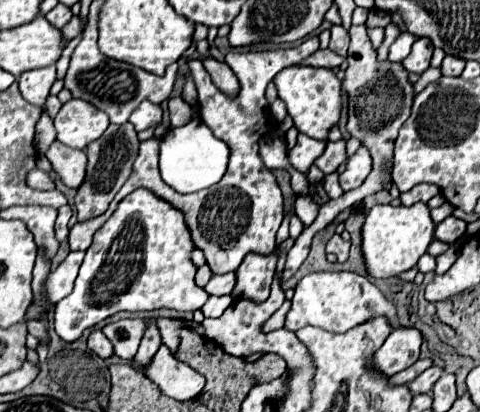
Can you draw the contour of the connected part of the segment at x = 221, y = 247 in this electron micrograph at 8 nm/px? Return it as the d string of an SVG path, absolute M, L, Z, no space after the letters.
M311 36L303 44L293 46L293 48L275 48L275 50L247 50L247 52L229 52L225 56L227 64L235 72L235 76L241 82L241 92L239 98L229 98L225 96L209 78L203 62L199 58L189 60L189 76L193 78L197 92L199 92L199 114L201 120L211 128L211 132L227 140L231 146L231 160L225 176L219 180L219 184L211 186L209 190L201 190L195 194L175 194L171 186L167 186L159 178L159 142L161 138L149 138L141 142L139 156L135 160L133 172L123 184L123 188L117 192L113 202L109 204L107 212L101 214L101 218L91 218L91 222L77 222L71 230L71 250L87 250L91 244L93 232L113 214L117 208L117 202L123 200L129 192L135 188L149 188L155 192L159 198L167 200L175 208L183 210L187 214L187 226L191 230L193 242L197 248L205 252L207 264L213 274L227 274L239 268L241 260L245 258L247 252L259 252L259 254L269 254L275 248L275 234L281 226L283 220L283 196L281 188L269 168L259 158L259 138L276 129L276 122L273 120L269 104L265 100L265 88L273 80L273 76L283 70L285 66L297 64L311 56L315 50L319 50L319 38Z

